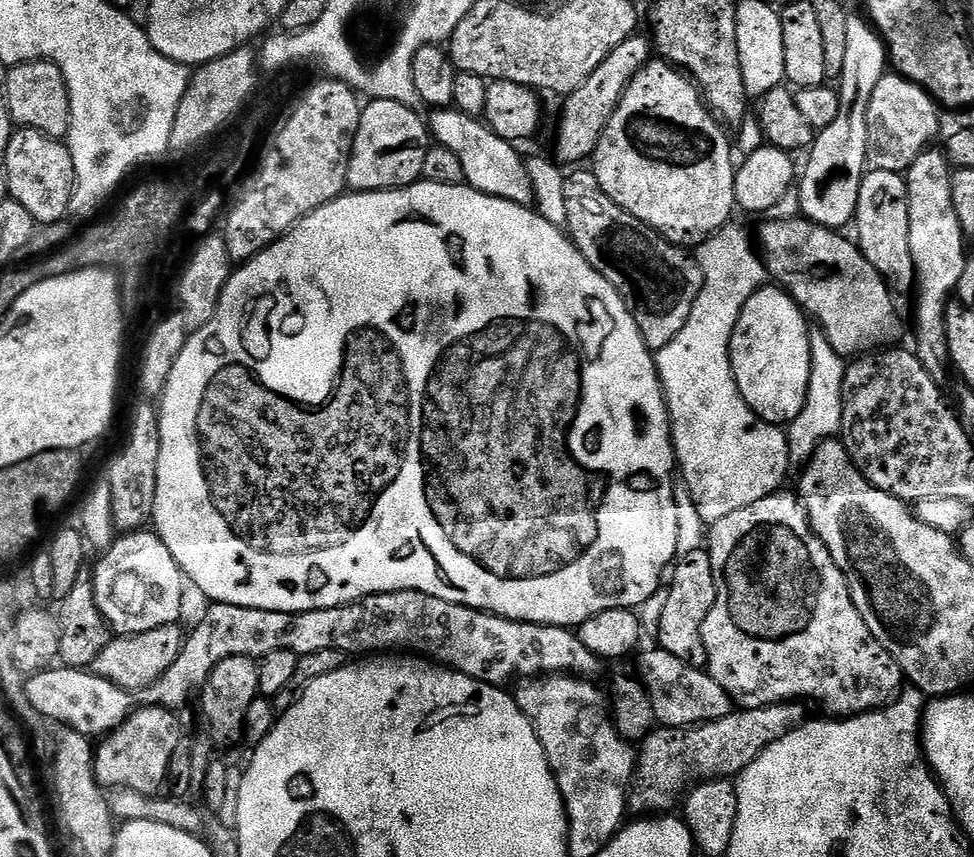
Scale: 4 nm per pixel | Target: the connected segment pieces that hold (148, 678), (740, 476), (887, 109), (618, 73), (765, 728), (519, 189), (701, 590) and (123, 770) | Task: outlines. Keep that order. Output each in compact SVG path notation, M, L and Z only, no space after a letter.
M167 624L158 626L158 630L146 630L137 636L117 635L106 646L106 650L98 654L91 671L133 694L150 688L154 682L158 682L158 678L162 678L162 674L166 674L166 670L170 670L170 666L174 666L178 654L184 648L186 636L178 629L176 624Z
M729 222L699 245L694 255L704 275L702 290L694 302L694 310L690 310L690 318L686 318L686 326L678 330L674 342L655 353L654 359L656 373L664 388L664 400L668 403L679 475L689 488L705 525L711 526L726 518L726 514L754 506L754 502L766 498L771 492L781 491L783 484L780 483L788 476L790 459L787 431L781 425L766 422L754 414L746 398L742 398L728 349L734 326L738 326L738 318L742 314L742 306L746 306L746 302L750 302L750 298L758 289L765 287L769 279L761 253L754 247L753 239L751 242L736 222Z
M885 74L874 89L874 98L870 98L868 107L868 164L875 170L890 170L901 174L907 173L908 167L918 157L929 151L932 139L940 132L940 112L935 100L910 80L899 74Z
M633 34L629 40L622 42L622 46L614 46L614 50L610 50L606 62L602 62L602 66L598 66L598 70L594 70L594 74L590 74L590 78L586 78L586 82L582 82L582 86L578 86L578 90L563 97L564 109L560 112L560 125L556 128L557 157L555 156L561 165L579 165L576 164L579 160L587 161L592 153L599 149L602 134L606 130L626 86L634 78L634 74L638 74L638 70L642 70L653 55L654 48L649 37L640 35Z
M785 702L761 708L740 708L726 714L726 718L690 728L657 727L639 745L629 809L636 814L668 814L675 809L672 808L675 804L677 807L681 803L693 782L739 776L766 746L778 742L778 738L786 738L786 734L806 723L810 713L804 708L807 707L800 702Z
M455 106L437 108L431 115L432 117L429 115L426 120L431 139L439 147L453 152L458 158L458 162L462 162L462 174L469 188L478 190L482 194L490 194L494 198L509 200L515 204L528 206L533 203L534 197L528 174L528 165L525 157L523 155L520 157L516 153L517 145L513 141L498 138L498 134L494 134L483 119L462 114Z
M700 548L691 551L690 554L679 557L671 565L670 580L671 576L672 585L668 588L668 597L665 598L664 605L660 608L659 647L664 648L670 654L674 654L674 658L679 658L681 662L686 662L695 668L707 669L708 655L706 654L706 646L702 638L702 626L706 622L706 614L710 614L710 610L714 606L714 598L716 597L714 566L710 566L710 554L704 548Z
M159 706L137 707L115 732L108 733L95 749L96 780L105 789L129 788L155 796L169 779L169 762L184 735L179 716L173 709Z

